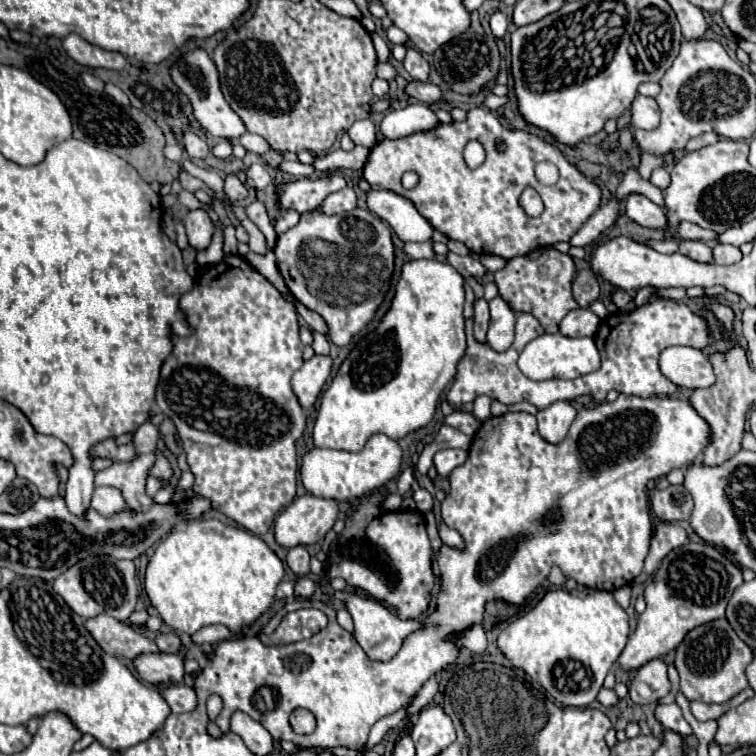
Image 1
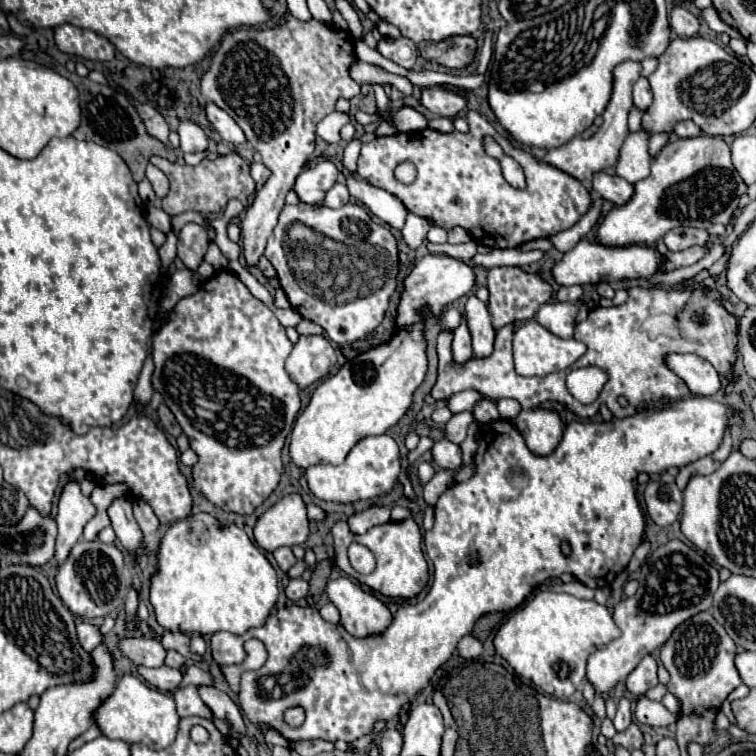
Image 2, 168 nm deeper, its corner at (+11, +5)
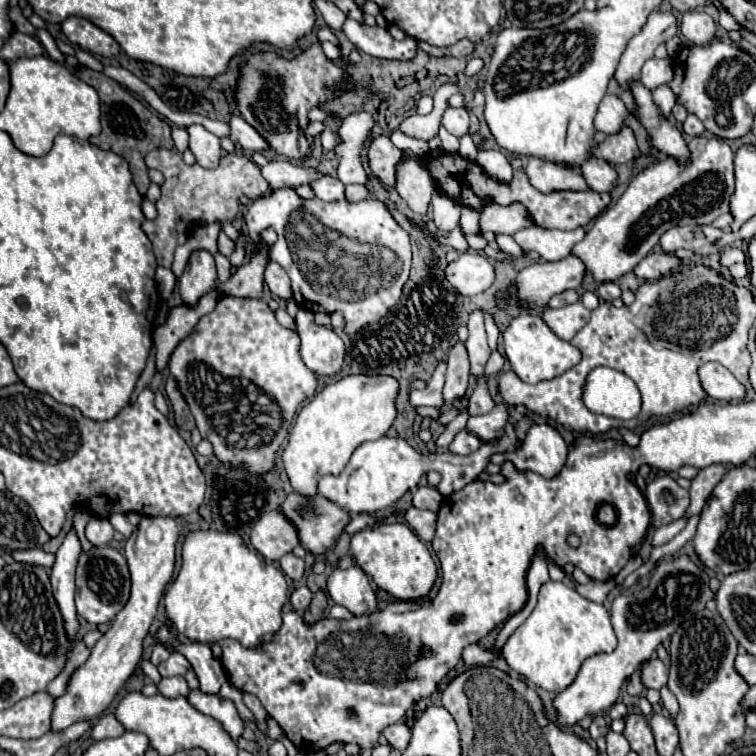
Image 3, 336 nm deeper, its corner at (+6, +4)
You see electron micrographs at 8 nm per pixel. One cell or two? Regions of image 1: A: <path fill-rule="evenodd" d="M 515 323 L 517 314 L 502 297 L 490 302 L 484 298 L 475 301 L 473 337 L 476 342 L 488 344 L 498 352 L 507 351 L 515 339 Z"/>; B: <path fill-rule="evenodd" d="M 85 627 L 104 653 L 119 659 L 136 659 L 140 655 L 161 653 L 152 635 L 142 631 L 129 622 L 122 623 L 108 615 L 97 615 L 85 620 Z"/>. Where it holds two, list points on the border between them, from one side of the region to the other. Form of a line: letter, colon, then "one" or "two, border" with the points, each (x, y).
A: two, border (488, 302), (488, 323), (487, 343)
B: one

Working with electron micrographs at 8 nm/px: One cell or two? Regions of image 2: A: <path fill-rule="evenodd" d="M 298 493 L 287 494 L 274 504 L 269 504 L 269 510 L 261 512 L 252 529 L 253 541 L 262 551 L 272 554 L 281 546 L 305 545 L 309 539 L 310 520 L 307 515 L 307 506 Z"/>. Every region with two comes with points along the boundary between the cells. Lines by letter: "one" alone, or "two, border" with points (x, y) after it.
A: one

